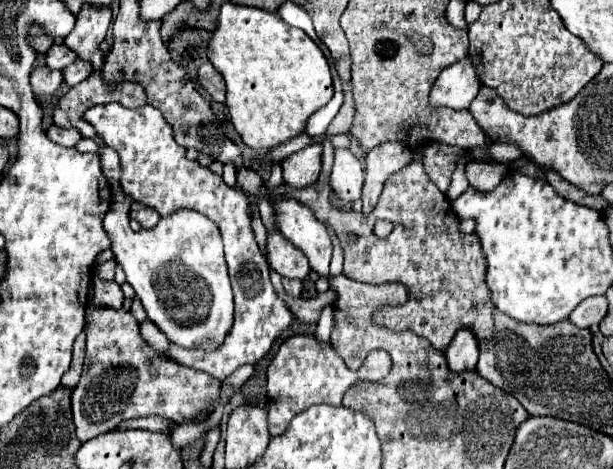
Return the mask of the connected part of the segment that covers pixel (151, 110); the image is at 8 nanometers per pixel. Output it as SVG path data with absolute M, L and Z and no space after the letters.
M98 104L88 108L82 118L96 130L104 146L118 152L122 166L120 186L124 194L128 194L134 202L154 208L162 218L170 216L174 210L190 208L208 216L220 228L234 290L234 326L224 346L216 352L180 350L178 346L172 346L172 350L168 350L168 356L174 362L180 362L194 370L202 370L220 382L224 382L242 364L258 362L270 350L278 334L288 328L288 324L292 322L292 312L288 304L276 294L270 282L268 262L264 262L264 254L252 234L250 204L246 194L226 186L222 174L216 174L210 168L200 166L198 162L188 160L186 148L176 144L172 126L154 106L146 104L142 108L130 110L122 104Z

